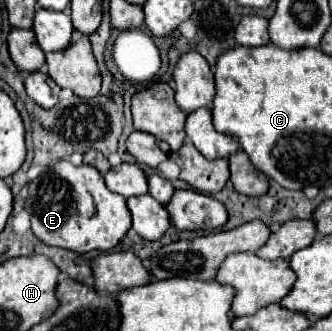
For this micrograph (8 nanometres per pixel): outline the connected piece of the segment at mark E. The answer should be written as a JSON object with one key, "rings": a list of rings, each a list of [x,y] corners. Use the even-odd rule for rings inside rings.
{"rings":[[[68,160],[48,166],[36,180],[28,184],[24,208],[32,216],[32,232],[38,240],[78,254],[92,250],[106,252],[114,248],[130,228],[130,210],[126,206],[126,198],[110,192],[94,166],[74,166]]]}

